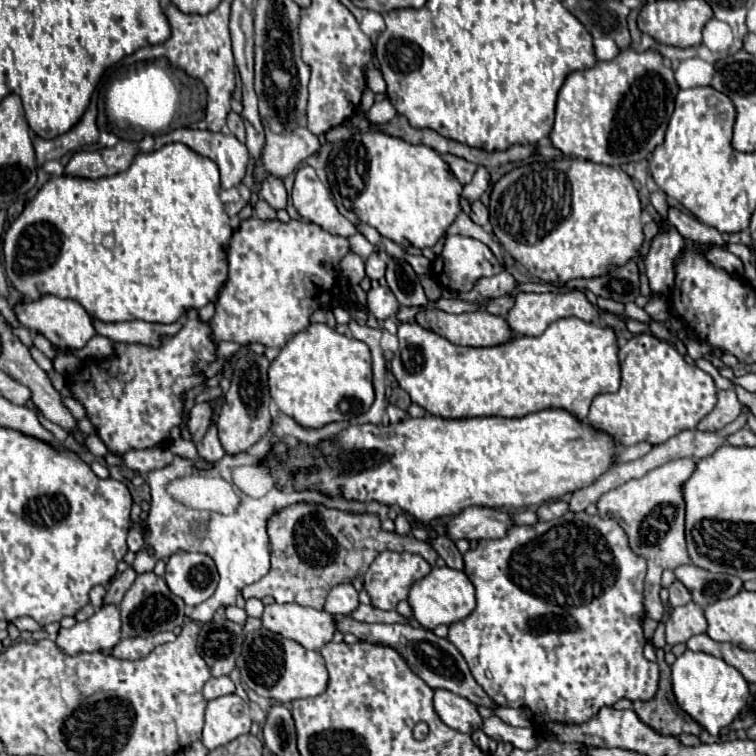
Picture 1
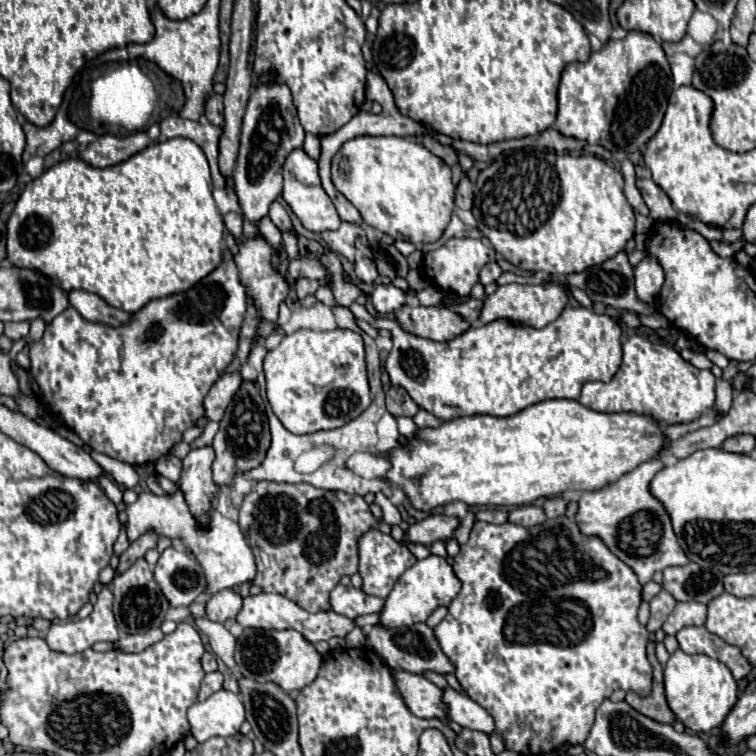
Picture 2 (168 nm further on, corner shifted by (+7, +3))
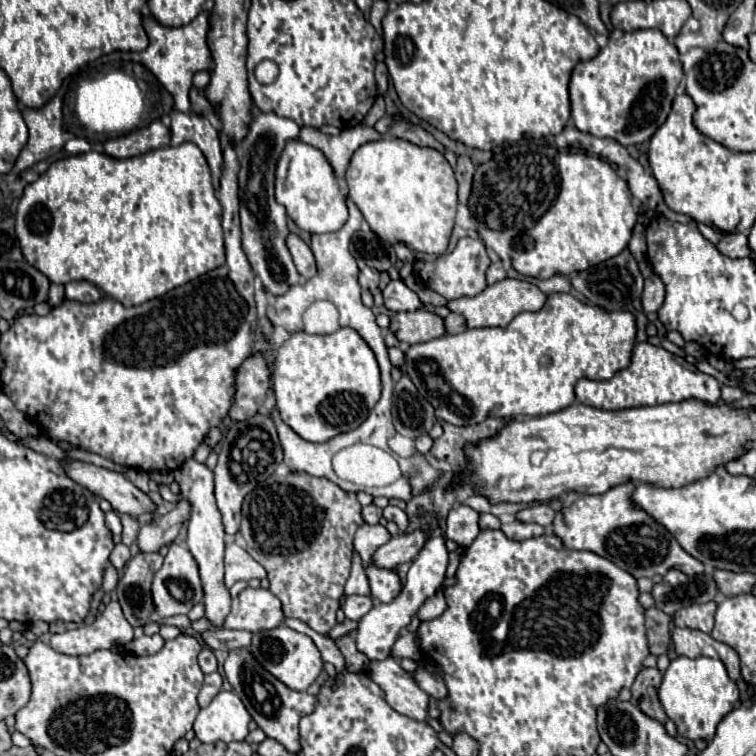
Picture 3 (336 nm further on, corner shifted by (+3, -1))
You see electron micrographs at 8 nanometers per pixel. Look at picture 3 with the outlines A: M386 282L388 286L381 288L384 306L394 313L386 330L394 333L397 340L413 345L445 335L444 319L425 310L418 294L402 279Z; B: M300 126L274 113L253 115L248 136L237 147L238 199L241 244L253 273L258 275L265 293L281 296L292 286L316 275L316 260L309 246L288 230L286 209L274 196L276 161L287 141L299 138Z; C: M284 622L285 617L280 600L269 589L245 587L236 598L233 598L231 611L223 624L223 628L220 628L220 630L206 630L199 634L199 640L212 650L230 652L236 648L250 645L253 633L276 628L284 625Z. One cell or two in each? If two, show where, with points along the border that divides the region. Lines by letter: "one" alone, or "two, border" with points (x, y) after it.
A: two, border (423, 308), (396, 311), (394, 313)
B: two, border (291, 233), (286, 238), (286, 245), (297, 272), (304, 280)
C: two, border (223, 627), (247, 629), (252, 633)

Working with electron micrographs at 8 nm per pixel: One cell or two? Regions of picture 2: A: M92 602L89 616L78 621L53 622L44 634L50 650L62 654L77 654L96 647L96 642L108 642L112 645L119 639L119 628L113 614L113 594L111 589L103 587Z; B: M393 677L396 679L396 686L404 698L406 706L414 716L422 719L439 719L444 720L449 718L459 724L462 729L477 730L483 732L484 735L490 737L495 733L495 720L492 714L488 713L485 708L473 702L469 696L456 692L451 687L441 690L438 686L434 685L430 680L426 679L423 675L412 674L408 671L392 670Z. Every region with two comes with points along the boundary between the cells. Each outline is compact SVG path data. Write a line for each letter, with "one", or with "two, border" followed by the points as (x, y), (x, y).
A: one
B: two, border (443, 690), (441, 696), (448, 708), (449, 717)

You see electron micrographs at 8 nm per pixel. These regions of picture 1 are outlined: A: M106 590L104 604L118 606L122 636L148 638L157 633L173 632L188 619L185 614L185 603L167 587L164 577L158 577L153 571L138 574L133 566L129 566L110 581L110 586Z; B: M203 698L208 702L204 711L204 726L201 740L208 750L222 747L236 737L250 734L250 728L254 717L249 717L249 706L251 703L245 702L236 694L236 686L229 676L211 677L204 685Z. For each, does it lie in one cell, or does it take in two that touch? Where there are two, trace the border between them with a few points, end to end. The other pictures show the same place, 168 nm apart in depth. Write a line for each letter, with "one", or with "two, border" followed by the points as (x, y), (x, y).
A: two, border (138, 574), (124, 592), (119, 605)
B: two, border (235, 693), (222, 694), (208, 702)

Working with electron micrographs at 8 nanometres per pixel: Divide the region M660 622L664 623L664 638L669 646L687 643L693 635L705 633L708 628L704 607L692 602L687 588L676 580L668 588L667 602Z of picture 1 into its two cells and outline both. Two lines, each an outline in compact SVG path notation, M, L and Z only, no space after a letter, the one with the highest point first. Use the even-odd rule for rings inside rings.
M676 580L668 588L668 598L667 602L663 604L664 613L660 618L660 622L666 623L670 619L670 612L690 602L692 602L692 597L687 588L684 588L683 584Z
M690 602L670 612L670 619L664 623L664 638L669 646L687 643L693 635L707 631L704 607Z

